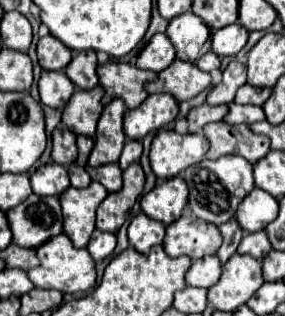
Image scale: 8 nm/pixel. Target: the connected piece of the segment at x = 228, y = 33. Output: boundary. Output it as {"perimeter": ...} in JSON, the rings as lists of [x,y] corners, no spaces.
{"perimeter":[[[230,24],[222,30],[216,30],[212,36],[212,52],[218,56],[234,56],[248,42],[248,32],[242,24]]]}

